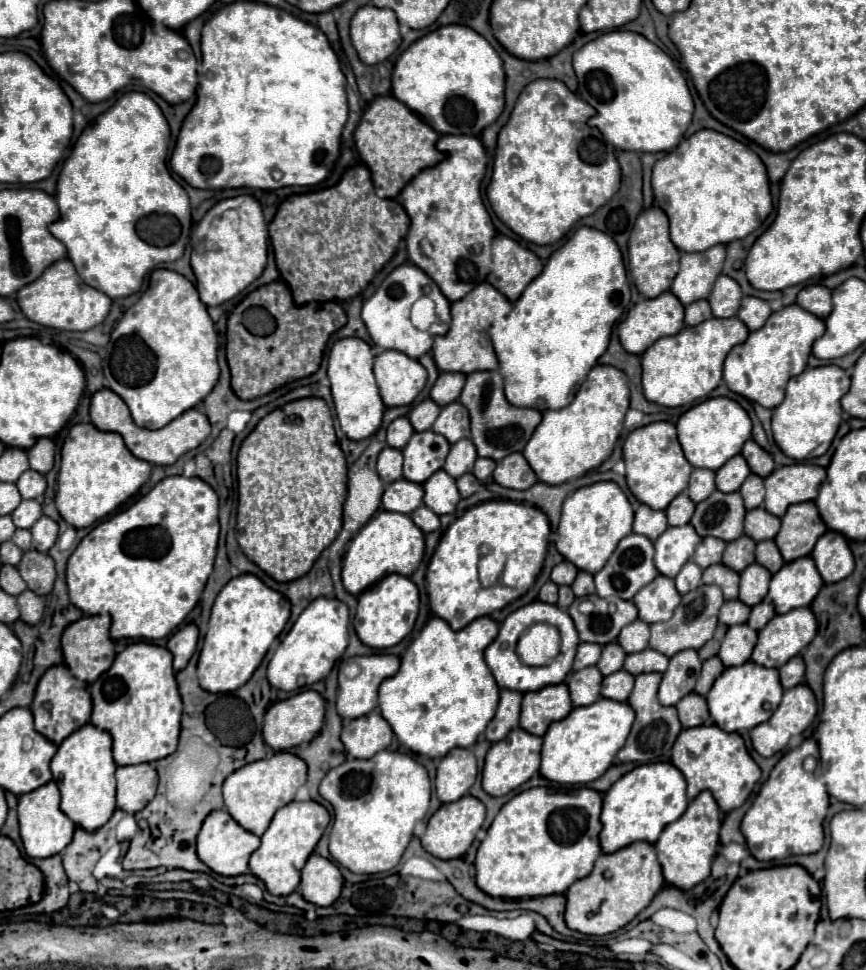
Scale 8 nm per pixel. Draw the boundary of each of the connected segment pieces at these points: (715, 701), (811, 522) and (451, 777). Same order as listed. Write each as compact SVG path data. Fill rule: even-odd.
M746 661L738 667L726 667L722 675L714 681L710 693L706 695L708 709L712 721L724 731L740 731L752 729L764 721L768 721L774 709L782 699L782 685L778 681L776 669L762 669L762 665L754 665L754 661Z
M814 501L790 505L782 517L782 527L774 537L784 561L794 561L812 553L818 537L826 533L824 521L818 517Z
M452 749L438 765L436 795L442 803L458 801L474 785L478 773L476 757L470 749Z

